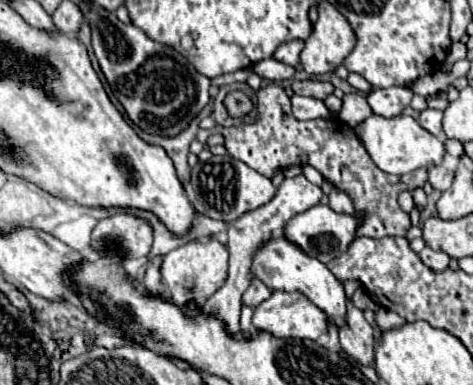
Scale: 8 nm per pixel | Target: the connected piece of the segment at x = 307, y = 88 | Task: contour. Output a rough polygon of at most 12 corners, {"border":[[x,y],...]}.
{"border":[[292,81],[292,91],[324,101],[334,91],[328,81]]}

